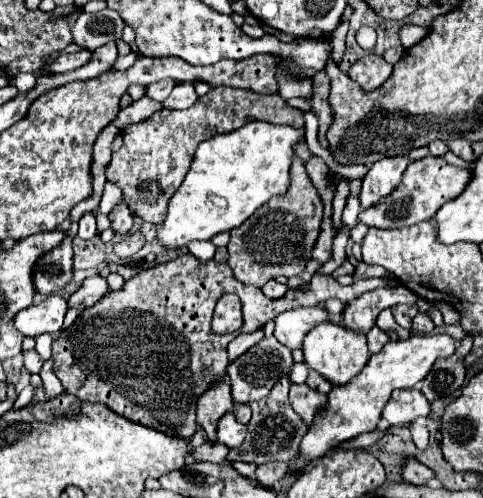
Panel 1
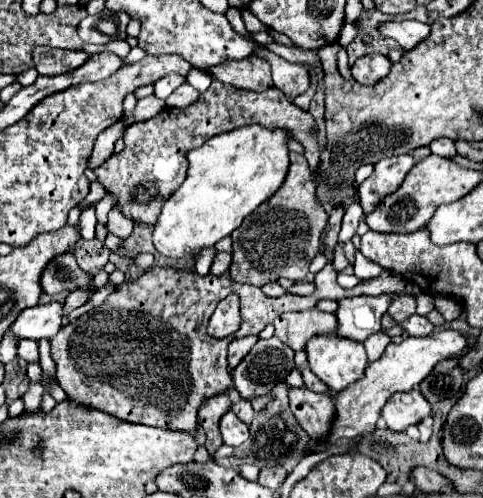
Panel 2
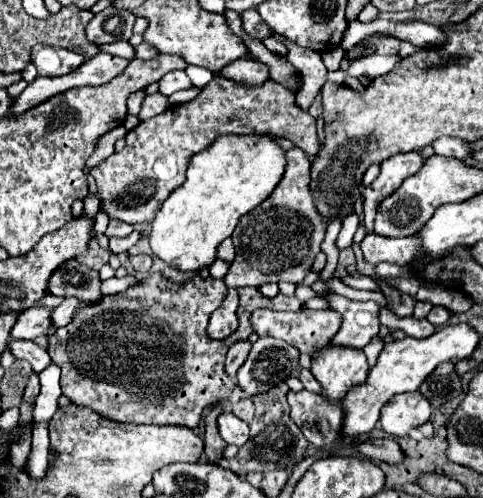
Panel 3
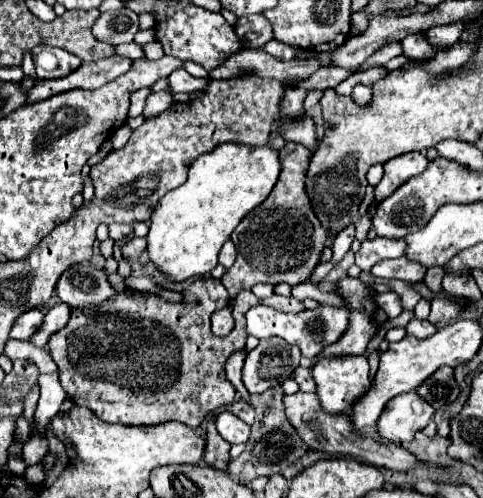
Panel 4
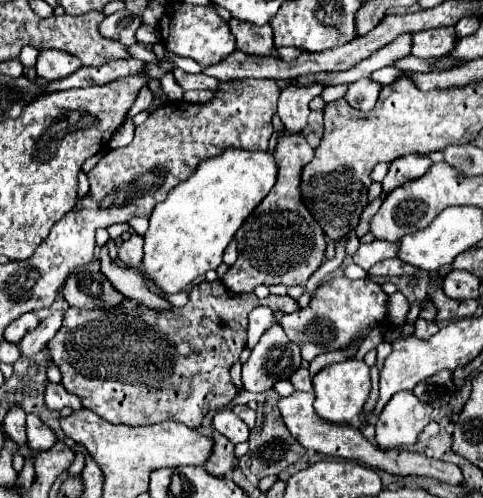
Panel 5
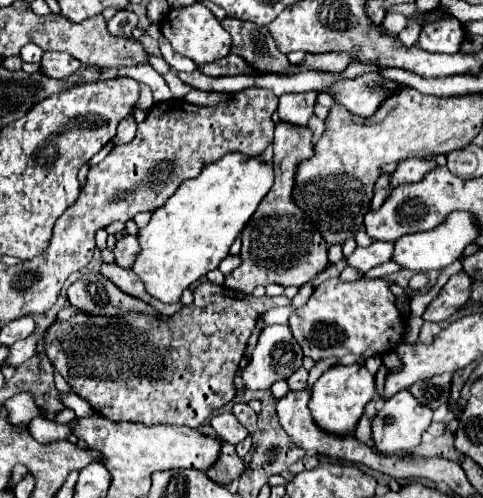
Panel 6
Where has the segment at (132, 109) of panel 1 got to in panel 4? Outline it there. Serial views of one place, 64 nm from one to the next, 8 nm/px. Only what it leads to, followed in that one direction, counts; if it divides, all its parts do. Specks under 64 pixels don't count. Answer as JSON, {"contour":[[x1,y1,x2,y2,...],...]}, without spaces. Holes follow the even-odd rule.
{"contour":[[152,92,146,100,146,106,144,106,144,118,150,118,150,116,156,116,160,112,164,112,168,106,172,104,172,94,170,92]]}

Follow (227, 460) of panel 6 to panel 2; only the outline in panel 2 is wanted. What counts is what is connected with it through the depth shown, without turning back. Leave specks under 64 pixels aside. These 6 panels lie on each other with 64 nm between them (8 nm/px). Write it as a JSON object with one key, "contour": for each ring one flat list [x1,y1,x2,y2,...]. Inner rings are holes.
{"contour":[[342,208,330,212,328,228,322,236,328,262,324,266,324,272,316,274,316,292,310,296,284,294,280,298,271,298,258,286,232,282,228,274,208,274,202,278,196,272,176,272,172,268,160,266,152,266,140,278,124,282,114,294,104,300,102,306,94,308,94,314,88,312,78,320,62,326,60,332,50,340,50,352,58,368,60,388,68,394,70,400,116,416,124,422,184,430,194,434,200,420,202,428,206,430,204,446,210,454,214,454,224,444,218,430,218,420,230,410,228,394,224,394,232,386,226,350,234,338,258,334,278,314,308,310,322,298,340,300,360,294,380,296,384,292,402,292,410,296,422,294,420,286,388,270,384,270,374,280,358,284,352,290,340,288,336,282,336,270,332,260,334,248,338,244,342,216],[230,292,236,292,240,296,242,326,238,332,216,340,206,334,206,326,218,302]]}

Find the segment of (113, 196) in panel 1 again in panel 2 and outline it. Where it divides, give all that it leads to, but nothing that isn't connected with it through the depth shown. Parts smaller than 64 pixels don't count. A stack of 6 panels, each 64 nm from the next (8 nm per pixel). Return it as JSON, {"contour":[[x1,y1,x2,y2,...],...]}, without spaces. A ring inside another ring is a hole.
{"contour":[[108,194,108,196,104,196,98,204,96,204,96,218,98,218,98,224,106,224,106,220,108,220,108,212,112,210,112,206,114,206,114,200,112,200,112,196]]}

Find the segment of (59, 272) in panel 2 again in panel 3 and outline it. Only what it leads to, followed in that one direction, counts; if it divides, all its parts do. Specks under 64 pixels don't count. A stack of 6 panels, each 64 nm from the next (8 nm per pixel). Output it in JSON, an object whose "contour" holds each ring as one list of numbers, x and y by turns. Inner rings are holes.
{"contour":[[70,260,64,264,64,268,58,268,56,274,52,274,50,294,60,298,78,298,80,304,94,304,102,298,100,290,100,276,96,270,90,270,76,260]]}

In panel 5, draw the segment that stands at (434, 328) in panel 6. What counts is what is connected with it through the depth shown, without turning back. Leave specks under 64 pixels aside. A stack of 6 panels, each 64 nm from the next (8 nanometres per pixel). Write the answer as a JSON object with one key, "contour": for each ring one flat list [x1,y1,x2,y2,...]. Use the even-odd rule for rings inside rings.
{"contour":[[418,318,418,320,416,320,416,332,414,332,414,336,416,336,416,338,430,338,430,336,436,334,438,330,440,330,440,328,438,328,436,322,428,322,428,320]]}

